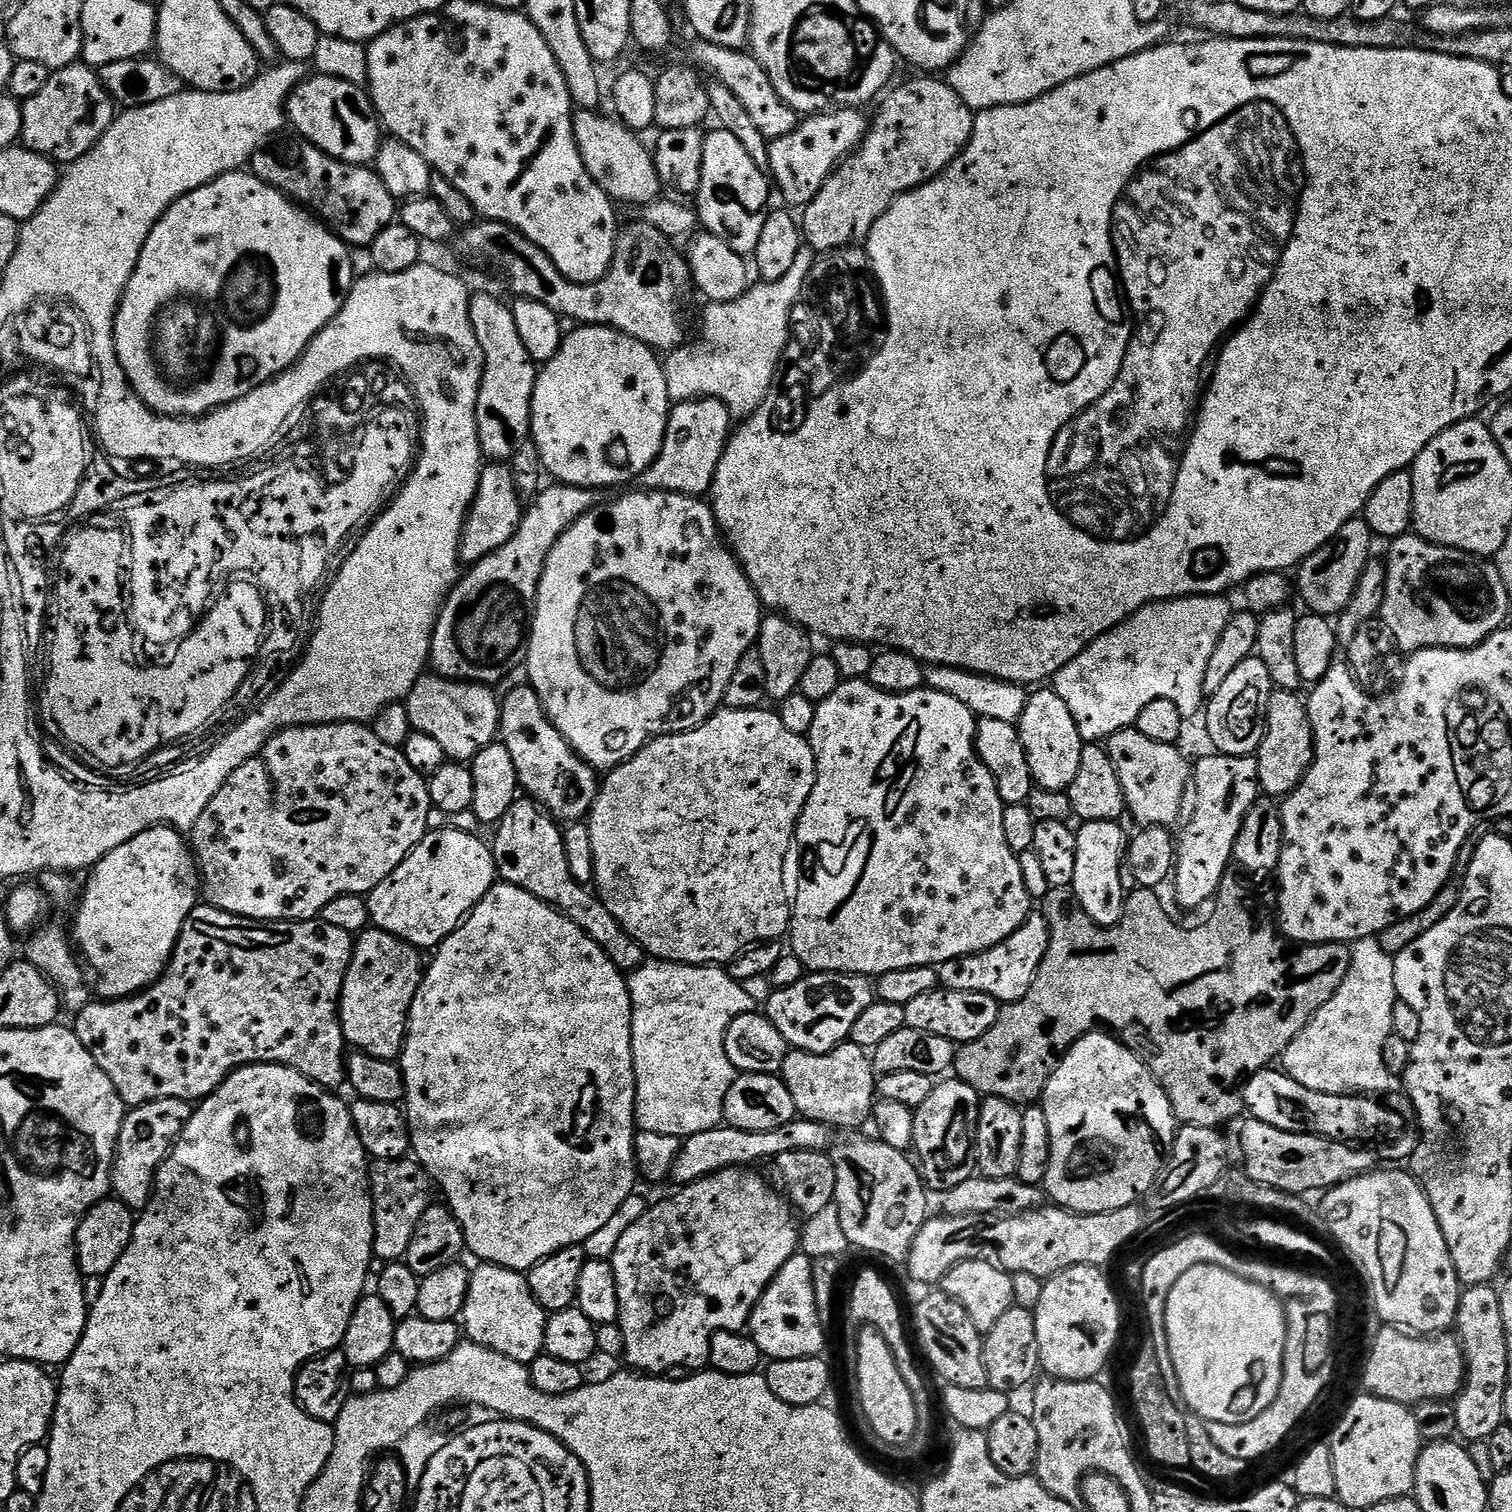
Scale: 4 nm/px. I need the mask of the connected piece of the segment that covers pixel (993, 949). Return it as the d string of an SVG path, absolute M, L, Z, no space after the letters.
M1033 914L1028 917L1028 921L1022 927L1014 930L1014 934L1010 934L1010 938L998 942L998 946L990 946L986 950L962 958L950 958L945 964L939 965L939 987L950 990L975 990L977 994L990 994L990 998L999 1000L1001 1005L1009 1004L1022 998L1026 994L1026 990L1030 990L1030 986L1038 974L1038 966L1046 954L1047 945L1048 923L1044 921L1043 915Z

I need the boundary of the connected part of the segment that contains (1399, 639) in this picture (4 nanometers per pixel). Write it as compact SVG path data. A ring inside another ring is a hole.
M1415 534L1395 537L1389 544L1386 598L1379 619L1390 626L1401 653L1423 648L1473 648L1509 623L1510 594L1491 559L1431 544Z

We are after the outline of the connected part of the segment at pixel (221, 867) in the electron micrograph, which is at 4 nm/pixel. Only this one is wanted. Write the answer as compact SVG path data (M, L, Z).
M344 720L340 724L300 724L296 728L281 728L275 736L270 737L268 745L259 754L234 770L234 774L230 774L222 790L214 794L210 806L202 810L202 818L198 818L196 825L190 829L190 847L202 881L203 899L205 896L208 899L205 901L211 907L251 920L317 919L326 902L334 902L334 898L342 894L364 896L372 892L378 882L388 877L430 830L427 818L432 808L426 777L414 770L410 762L406 762L401 749L386 746L386 742L382 742L367 723Z

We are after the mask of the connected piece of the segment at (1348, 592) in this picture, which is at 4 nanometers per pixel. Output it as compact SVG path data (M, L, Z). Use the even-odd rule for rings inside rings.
M1357 518L1346 522L1346 526L1342 526L1342 530L1334 534L1334 538L1330 538L1330 542L1326 542L1317 552L1304 559L1298 568L1298 596L1304 599L1304 604L1308 607L1305 609L1309 613L1335 618L1342 610L1346 610L1362 578L1362 570L1373 555L1372 543L1374 537L1370 526L1363 518Z

